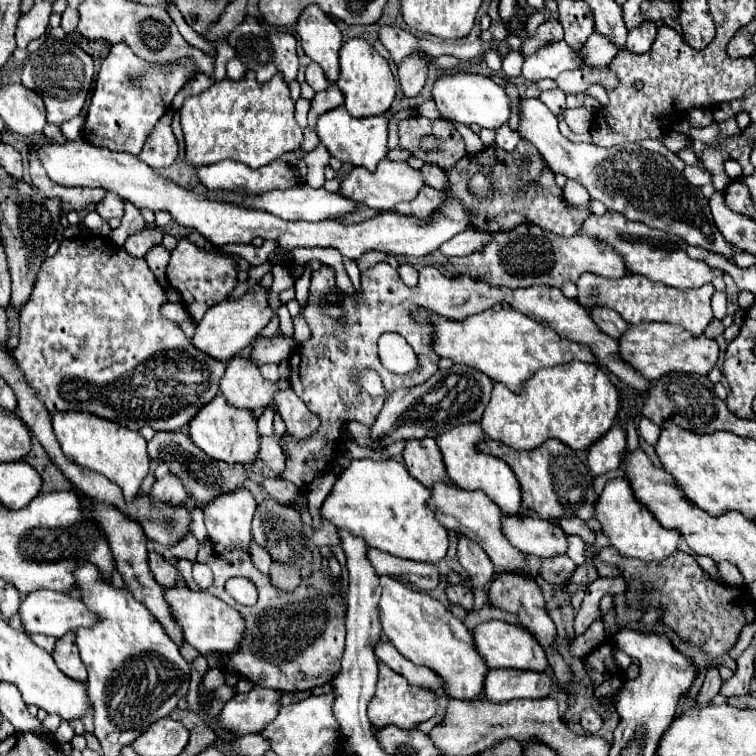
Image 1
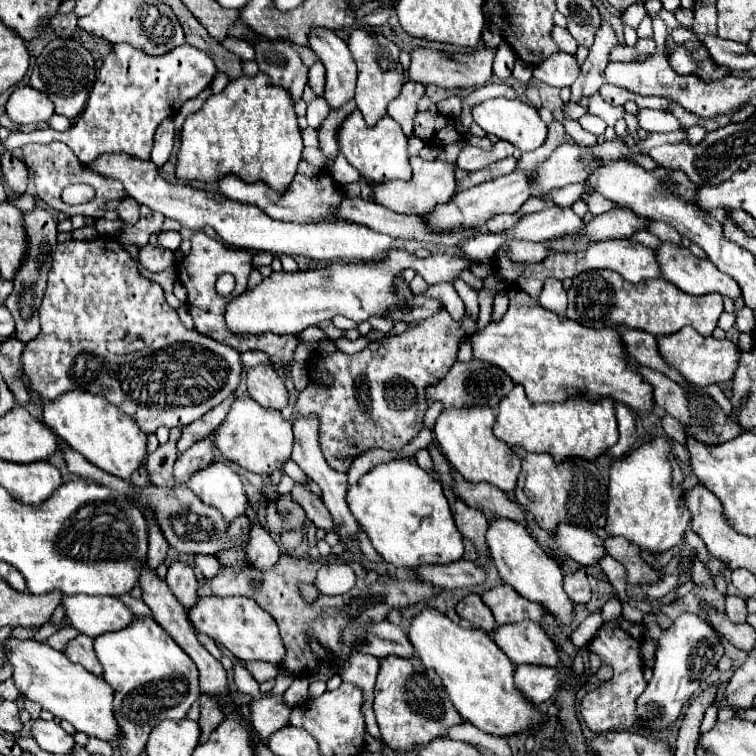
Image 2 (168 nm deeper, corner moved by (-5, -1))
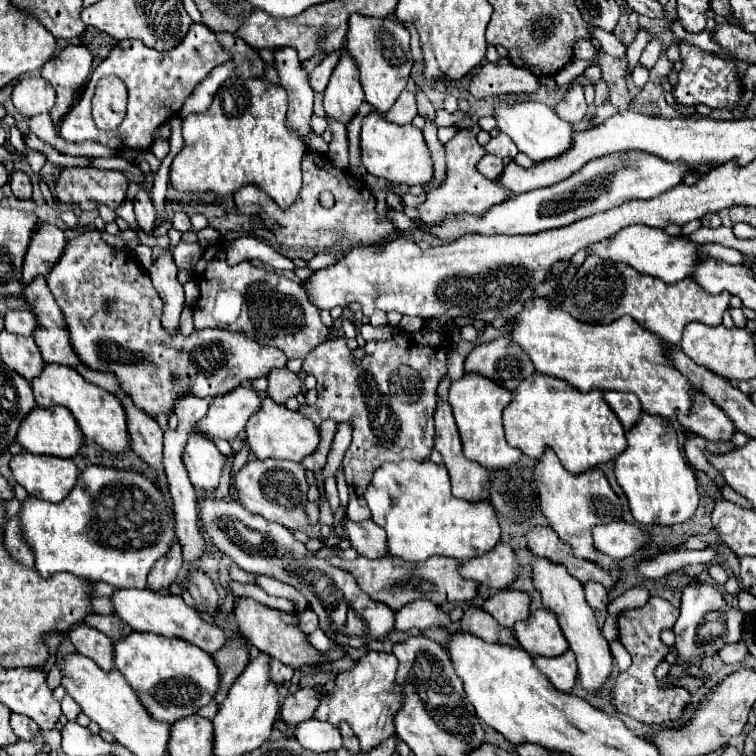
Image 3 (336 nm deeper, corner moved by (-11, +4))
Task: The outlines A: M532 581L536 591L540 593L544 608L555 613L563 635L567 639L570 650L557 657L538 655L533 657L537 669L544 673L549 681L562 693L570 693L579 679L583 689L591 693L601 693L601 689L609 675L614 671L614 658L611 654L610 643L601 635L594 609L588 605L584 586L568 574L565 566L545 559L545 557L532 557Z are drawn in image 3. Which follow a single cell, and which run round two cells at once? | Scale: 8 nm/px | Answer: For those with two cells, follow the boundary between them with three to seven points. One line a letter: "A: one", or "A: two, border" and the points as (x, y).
A: two, border (569, 650), (575, 657), (576, 675), (578, 678)

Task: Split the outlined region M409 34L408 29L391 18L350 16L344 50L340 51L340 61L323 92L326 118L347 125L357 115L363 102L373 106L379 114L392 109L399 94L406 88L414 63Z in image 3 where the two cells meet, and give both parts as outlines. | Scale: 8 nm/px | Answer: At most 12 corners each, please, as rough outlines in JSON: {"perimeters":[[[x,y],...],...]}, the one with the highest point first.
{"perimeters":[[[354,14],[344,50],[382,114],[414,63],[408,29]],[[345,50],[323,96],[326,118],[347,125],[366,102]]]}

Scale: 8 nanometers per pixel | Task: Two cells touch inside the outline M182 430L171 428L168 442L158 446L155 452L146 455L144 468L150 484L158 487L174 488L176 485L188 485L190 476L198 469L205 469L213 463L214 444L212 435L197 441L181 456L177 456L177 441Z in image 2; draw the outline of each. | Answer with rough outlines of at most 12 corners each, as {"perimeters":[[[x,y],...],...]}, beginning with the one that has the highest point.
{"perimeters":[[[171,428],[168,442],[146,455],[150,484],[174,488],[173,468],[182,430]],[[212,435],[178,456],[176,485],[188,485],[194,472],[211,465]]]}

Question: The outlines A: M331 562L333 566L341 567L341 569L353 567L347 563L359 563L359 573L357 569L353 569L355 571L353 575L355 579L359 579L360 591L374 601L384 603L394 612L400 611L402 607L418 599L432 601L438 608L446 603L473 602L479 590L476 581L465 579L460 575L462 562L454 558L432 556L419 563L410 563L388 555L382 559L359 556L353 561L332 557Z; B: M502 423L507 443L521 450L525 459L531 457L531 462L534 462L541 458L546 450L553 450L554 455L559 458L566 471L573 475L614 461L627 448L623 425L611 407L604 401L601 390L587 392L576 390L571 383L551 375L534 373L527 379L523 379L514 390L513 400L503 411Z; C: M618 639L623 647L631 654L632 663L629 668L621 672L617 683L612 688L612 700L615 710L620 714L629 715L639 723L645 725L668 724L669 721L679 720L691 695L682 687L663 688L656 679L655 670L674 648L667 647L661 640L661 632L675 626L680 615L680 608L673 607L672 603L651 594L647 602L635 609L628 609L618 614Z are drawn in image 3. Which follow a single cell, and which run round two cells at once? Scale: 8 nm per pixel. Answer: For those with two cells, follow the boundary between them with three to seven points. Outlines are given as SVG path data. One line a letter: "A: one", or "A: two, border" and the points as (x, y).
A: one
B: one
C: one

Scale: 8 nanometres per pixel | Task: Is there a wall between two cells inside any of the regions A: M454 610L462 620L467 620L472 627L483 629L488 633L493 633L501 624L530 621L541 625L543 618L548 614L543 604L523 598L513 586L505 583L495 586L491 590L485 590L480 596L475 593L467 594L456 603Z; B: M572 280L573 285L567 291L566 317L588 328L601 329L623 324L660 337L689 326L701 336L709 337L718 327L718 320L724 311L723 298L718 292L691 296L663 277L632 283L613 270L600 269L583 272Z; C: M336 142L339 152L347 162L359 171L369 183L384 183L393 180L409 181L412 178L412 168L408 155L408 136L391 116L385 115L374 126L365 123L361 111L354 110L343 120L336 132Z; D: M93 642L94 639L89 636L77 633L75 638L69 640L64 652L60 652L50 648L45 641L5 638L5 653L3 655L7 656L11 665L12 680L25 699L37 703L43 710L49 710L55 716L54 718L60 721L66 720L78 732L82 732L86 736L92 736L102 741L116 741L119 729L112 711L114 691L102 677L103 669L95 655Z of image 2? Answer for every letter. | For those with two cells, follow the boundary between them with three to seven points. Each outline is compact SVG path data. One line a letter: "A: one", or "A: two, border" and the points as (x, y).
A: two, border (480, 596), (480, 599), (488, 607), (498, 624)
B: one
C: one
D: two, border (64, 652), (71, 661), (82, 665), (87, 670), (101, 677)

